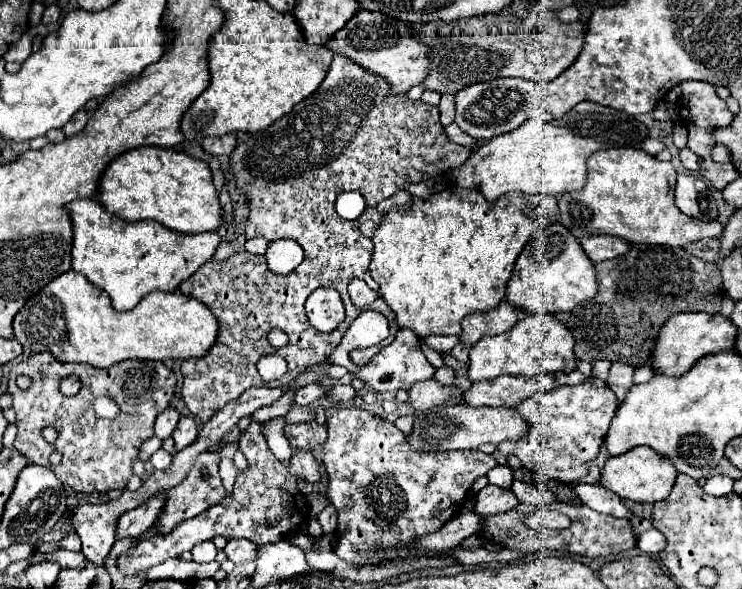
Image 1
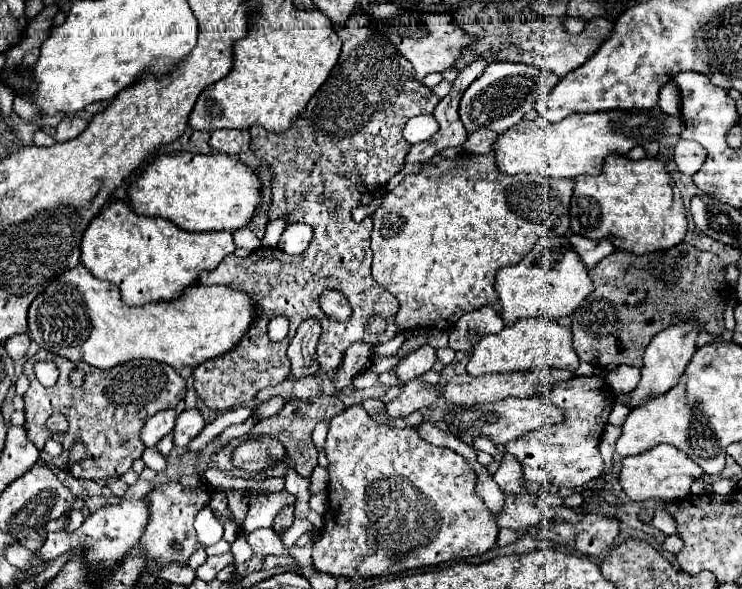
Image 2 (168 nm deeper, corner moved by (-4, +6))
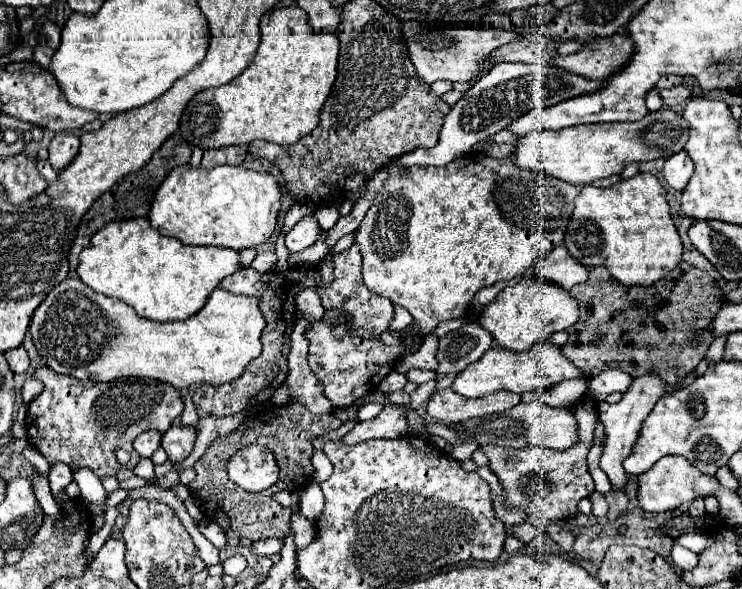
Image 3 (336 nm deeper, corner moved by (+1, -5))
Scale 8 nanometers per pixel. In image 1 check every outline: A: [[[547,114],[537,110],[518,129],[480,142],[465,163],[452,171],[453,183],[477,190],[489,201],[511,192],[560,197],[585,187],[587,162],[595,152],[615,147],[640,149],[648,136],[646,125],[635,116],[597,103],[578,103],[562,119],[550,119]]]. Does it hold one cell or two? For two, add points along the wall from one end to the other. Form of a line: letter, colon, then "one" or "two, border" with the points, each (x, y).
A: one

